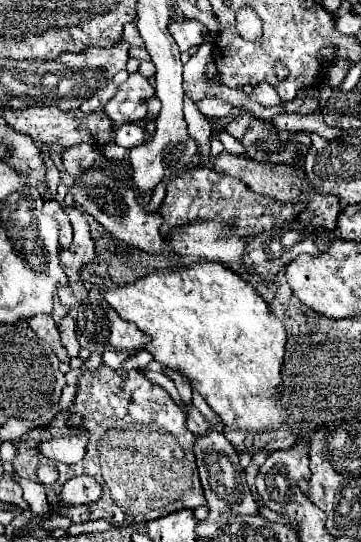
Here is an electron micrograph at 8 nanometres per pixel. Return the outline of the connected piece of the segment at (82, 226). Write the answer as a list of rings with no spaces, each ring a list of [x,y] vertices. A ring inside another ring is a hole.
[[[75,210],[69,214],[71,224],[73,224],[73,244],[67,250],[61,250],[61,266],[63,272],[67,274],[69,282],[79,282],[79,270],[85,264],[91,264],[95,260],[95,246],[93,246],[93,238],[89,234],[89,224],[83,216],[81,210]]]

